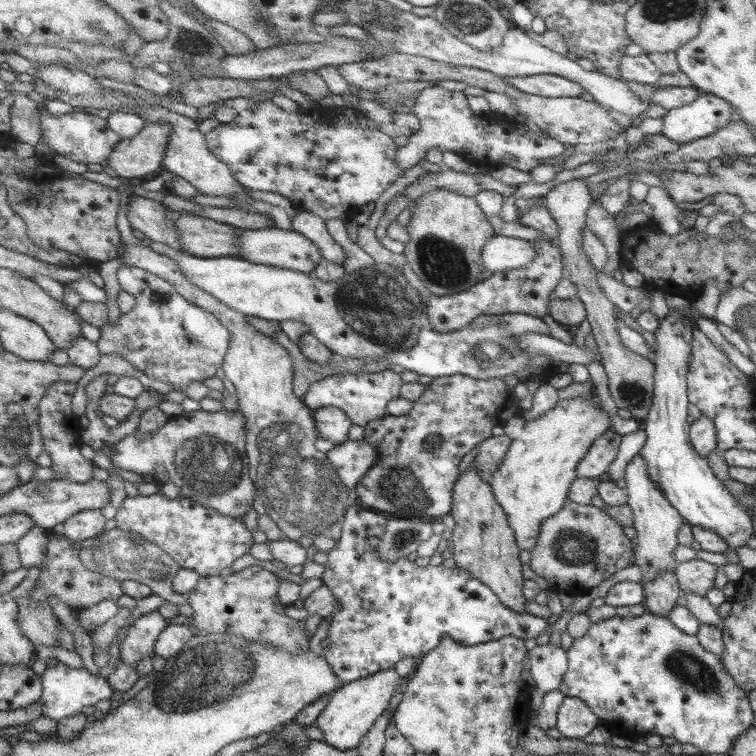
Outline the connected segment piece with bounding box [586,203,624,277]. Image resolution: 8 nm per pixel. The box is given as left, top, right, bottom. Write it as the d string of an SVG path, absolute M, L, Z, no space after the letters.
M592 204L586 214L586 227L588 227L602 241L606 249L606 266L602 268L604 275L612 277L614 272L623 269L623 257L620 255L620 230L615 222L614 216L608 214L602 206Z

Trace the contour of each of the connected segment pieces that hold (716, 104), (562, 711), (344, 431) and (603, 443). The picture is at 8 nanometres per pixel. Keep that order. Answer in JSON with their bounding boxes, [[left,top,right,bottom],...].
[[661,93,732,145],[555,697,602,739],[315,407,354,446],[576,429,622,479]]

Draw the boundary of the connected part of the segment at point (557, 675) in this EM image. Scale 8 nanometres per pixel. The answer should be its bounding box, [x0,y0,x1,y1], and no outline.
[529,640,568,710]

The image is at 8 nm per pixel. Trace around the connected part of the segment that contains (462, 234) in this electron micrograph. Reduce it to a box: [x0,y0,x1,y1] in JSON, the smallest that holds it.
[403,190,495,296]

